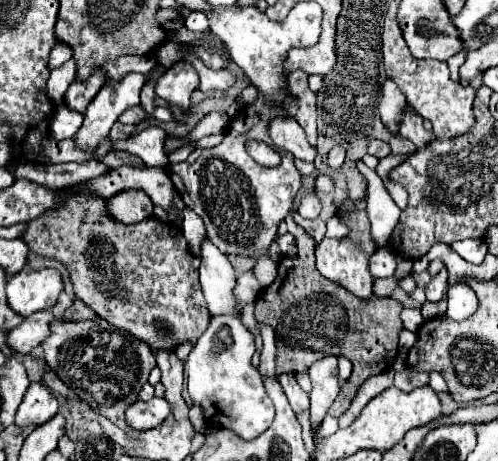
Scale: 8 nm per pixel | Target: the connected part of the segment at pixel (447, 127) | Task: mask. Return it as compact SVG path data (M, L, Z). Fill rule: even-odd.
M398 1L390 5L386 19L384 19L384 31L382 31L382 53L384 53L384 67L386 78L391 78L406 95L408 103L432 123L434 135L438 139L444 137L456 137L474 125L472 115L472 101L476 91L470 91L468 87L462 87L450 79L448 65L444 61L436 59L416 59L412 57L410 49L406 49L406 41L402 37L402 29L396 21L398 13Z

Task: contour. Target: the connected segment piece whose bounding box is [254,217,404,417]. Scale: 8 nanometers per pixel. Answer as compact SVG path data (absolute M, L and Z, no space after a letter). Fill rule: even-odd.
M286 219L288 231L296 239L298 253L296 257L282 257L278 263L278 275L274 283L266 289L278 289L272 293L274 299L266 299L262 293L260 301L256 299L256 319L268 323L276 329L276 375L282 373L302 373L306 371L312 361L322 359L326 355L348 357L354 365L352 377L343 383L338 398L328 415L340 417L356 397L360 385L386 369L392 367L396 353L398 353L398 335L404 329L400 313L404 305L392 297L378 297L372 295L370 299L362 301L354 297L342 285L334 285L334 281L326 281L316 269L314 263L314 247L316 241L292 219Z

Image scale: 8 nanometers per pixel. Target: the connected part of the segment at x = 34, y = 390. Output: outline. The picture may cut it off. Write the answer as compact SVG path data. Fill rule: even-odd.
M34 383L28 387L24 401L20 403L20 409L16 413L16 425L40 425L46 423L50 417L54 417L58 411L58 399L52 395L52 391L44 383Z

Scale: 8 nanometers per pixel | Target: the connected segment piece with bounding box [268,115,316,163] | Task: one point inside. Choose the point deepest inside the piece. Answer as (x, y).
(286, 134)

